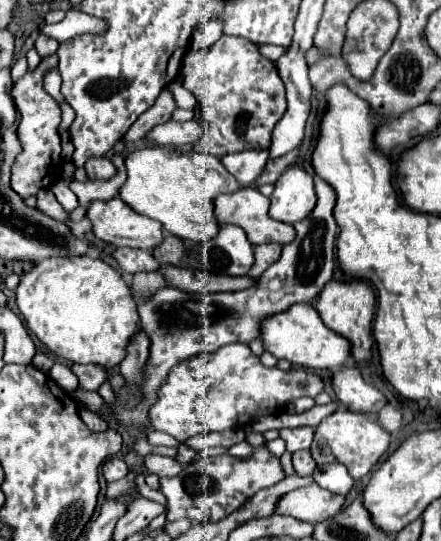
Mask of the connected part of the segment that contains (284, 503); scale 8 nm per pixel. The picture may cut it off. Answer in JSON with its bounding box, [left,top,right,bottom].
[276,483,344,523]

